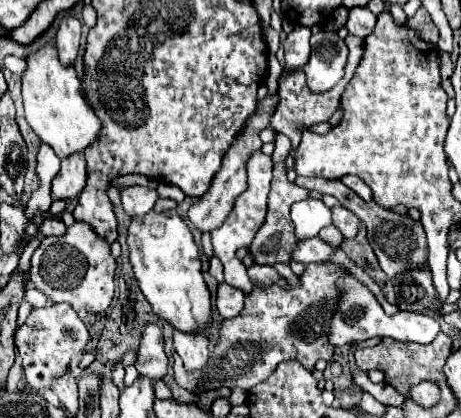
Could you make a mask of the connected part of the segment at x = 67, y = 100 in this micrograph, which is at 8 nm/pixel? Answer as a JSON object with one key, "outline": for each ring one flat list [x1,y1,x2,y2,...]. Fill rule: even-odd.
{"outline":[[65,16,59,24,55,44,45,44,37,52,29,54,25,58,27,70,21,76,23,82,23,106,25,106,25,118,33,132,41,138,41,142,53,146,55,154,59,158,67,158,73,152,85,150,95,138,101,128,101,120,93,114,91,106,85,102,81,92,81,82,75,74,73,64,79,50,79,38,81,38,81,20,75,16],[59,50,59,58,57,58]]}

